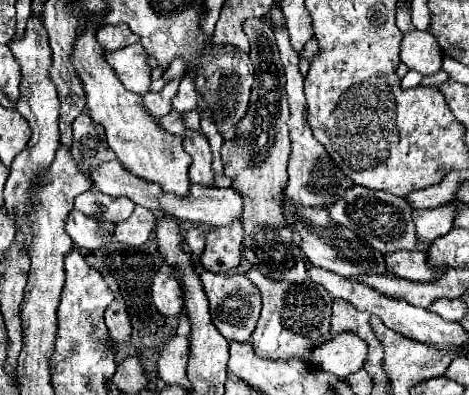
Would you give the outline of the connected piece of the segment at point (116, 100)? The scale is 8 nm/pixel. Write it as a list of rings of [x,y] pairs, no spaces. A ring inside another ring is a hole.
[[[94,23],[86,25],[86,33],[80,33],[80,37],[74,43],[72,51],[72,65],[78,73],[78,77],[84,83],[86,91],[86,111],[90,117],[100,123],[106,131],[106,141],[116,153],[118,161],[124,165],[126,171],[132,175],[156,183],[164,189],[164,193],[174,193],[176,197],[188,197],[190,193],[190,179],[188,179],[188,167],[190,167],[190,155],[182,147],[182,137],[176,137],[168,131],[164,131],[158,125],[158,119],[152,117],[144,105],[142,97],[128,91],[110,65],[100,57],[104,49],[96,43],[96,27]]]

